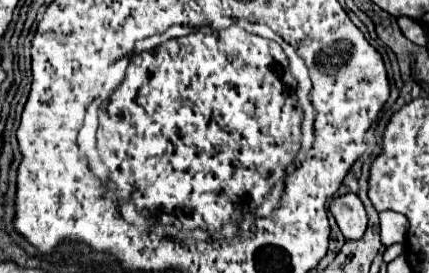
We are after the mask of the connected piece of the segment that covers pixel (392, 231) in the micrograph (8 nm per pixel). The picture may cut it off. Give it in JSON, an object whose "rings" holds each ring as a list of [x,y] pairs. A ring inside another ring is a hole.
{"rings":[[[381,213],[381,243],[385,247],[393,243],[405,243],[409,231],[409,219],[399,213]]]}

